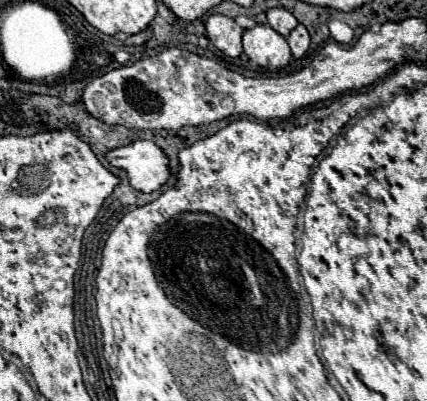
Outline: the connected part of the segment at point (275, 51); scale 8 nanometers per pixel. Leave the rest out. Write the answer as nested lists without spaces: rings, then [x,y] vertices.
[[[256,25],[244,31],[244,53],[260,67],[284,67],[292,59],[288,41],[268,25]]]

